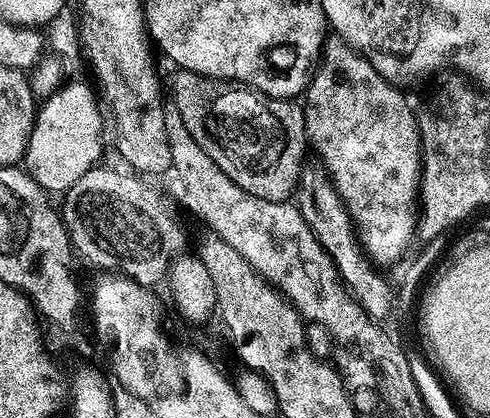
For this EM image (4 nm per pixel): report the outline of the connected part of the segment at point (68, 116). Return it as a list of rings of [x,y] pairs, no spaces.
[[[68,83],[58,87],[36,108],[36,119],[30,131],[23,160],[27,174],[49,193],[68,191],[71,185],[75,185],[75,181],[79,181],[79,177],[83,177],[83,173],[102,162],[101,107],[97,104],[97,95],[85,83]]]

